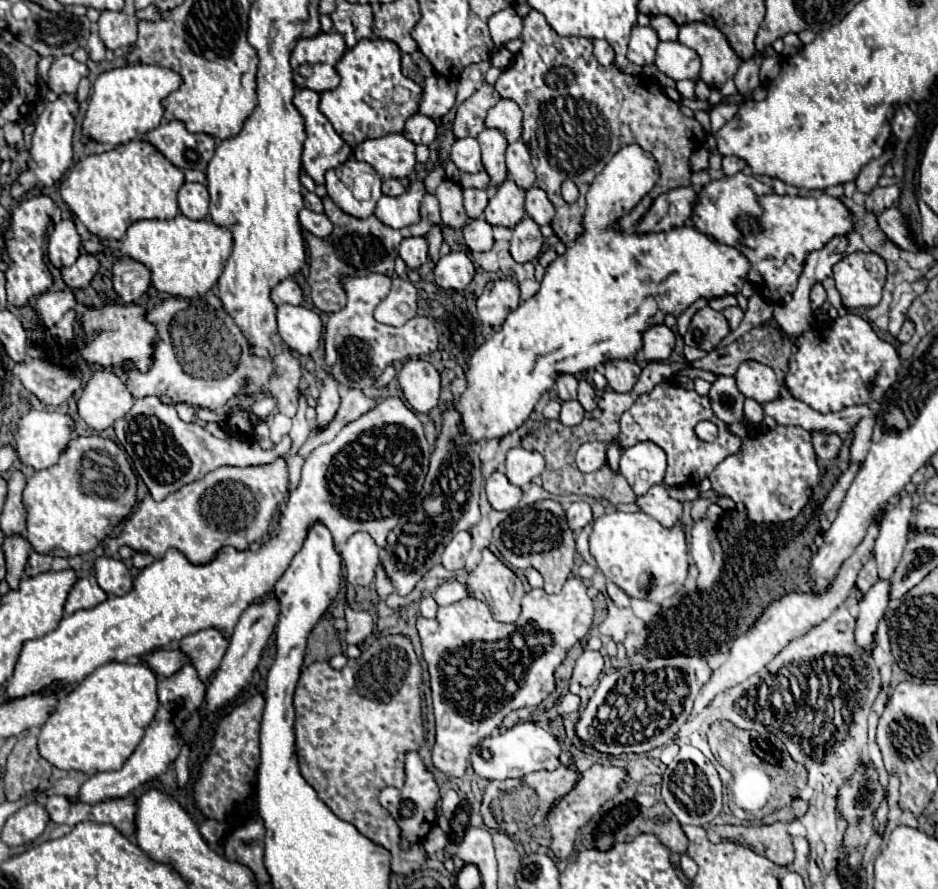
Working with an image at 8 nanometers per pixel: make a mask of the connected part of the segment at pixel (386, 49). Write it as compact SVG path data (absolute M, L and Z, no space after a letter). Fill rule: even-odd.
M360 40L336 66L340 86L320 94L320 112L332 122L334 130L356 146L368 138L400 134L406 118L418 112L418 92L422 88L400 72L400 48L390 40Z

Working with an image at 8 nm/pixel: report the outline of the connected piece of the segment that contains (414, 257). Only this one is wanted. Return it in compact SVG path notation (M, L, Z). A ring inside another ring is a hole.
M406 238L400 242L400 248L398 248L398 254L400 258L406 262L406 266L410 270L416 270L420 268L426 260L428 260L428 244L426 244L426 238Z

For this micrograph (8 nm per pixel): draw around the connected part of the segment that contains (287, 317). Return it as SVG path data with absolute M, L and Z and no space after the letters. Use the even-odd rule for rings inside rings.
M282 304L278 308L278 334L290 350L308 356L318 348L322 336L320 316L304 306Z

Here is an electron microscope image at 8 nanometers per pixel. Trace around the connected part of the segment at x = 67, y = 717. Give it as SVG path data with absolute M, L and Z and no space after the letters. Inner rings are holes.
M112 660L100 666L96 672L92 672L72 692L58 698L58 704L54 706L48 720L40 728L38 752L44 760L48 760L52 766L60 770L78 770L78 772L118 770L142 740L146 726L156 714L156 708L158 708L158 696L156 696L154 672L142 662L126 664Z

